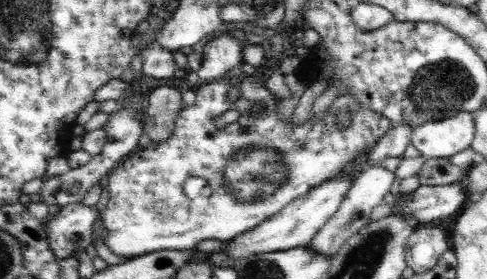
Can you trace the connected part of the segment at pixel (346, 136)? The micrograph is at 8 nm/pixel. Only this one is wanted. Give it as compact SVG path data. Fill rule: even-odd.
M249 75L243 81L238 78L212 81L197 88L194 90L194 104L178 113L174 134L168 142L150 144L147 150L140 150L128 160L123 160L108 174L108 208L103 214L105 231L101 237L112 254L130 259L156 250L190 250L202 240L210 238L222 242L232 240L278 214L296 198L335 178L356 160L356 155L364 154L390 130L388 119L370 109L351 108L348 97L336 97L322 121L311 124L311 120L308 120L303 126L288 125L278 119L274 109L274 101L282 98L266 91L264 85L264 80ZM232 87L239 90L235 99L229 99L227 95ZM258 103L262 105L262 110L257 110ZM230 109L240 112L238 121L223 129L215 129L214 117ZM338 113L350 113L348 126L341 126L337 122L335 118ZM240 128L248 132L241 134ZM188 178L204 178L208 182L212 195L203 205L186 198L184 182Z

